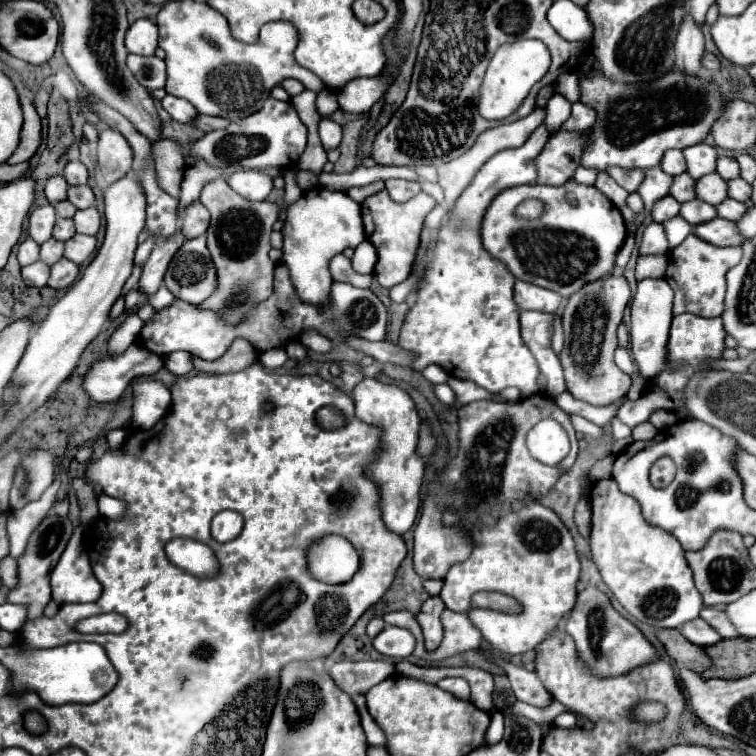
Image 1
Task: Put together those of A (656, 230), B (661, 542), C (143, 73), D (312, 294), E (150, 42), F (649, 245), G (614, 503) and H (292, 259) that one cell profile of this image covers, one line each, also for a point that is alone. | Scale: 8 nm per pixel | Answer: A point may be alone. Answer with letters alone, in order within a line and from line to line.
A F
B G
C
D H
E

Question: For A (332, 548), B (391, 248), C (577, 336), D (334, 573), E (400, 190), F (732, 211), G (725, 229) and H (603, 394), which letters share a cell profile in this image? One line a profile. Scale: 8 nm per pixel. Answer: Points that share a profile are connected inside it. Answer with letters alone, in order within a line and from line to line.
A D
B
C H
E
F
G

